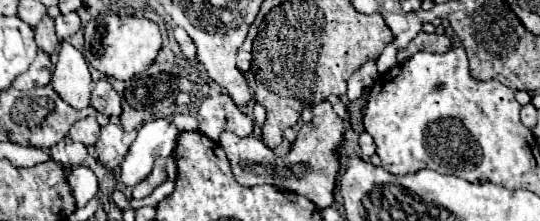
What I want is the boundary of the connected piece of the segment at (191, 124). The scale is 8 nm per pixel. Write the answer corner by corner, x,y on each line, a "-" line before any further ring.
177,112
173,116
173,124
177,126
177,130
197,130
197,126
199,126
199,122
187,112

